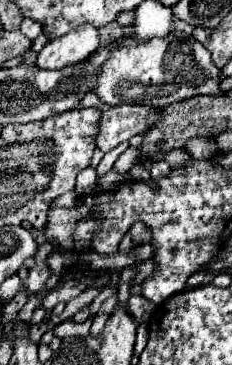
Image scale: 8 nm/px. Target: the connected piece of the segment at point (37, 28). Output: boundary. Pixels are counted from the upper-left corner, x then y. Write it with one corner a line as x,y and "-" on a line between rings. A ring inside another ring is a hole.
22,18
22,24
20,24
20,30
22,34
26,34
30,40
34,40
40,32
42,32
42,26
36,24
36,20
30,20
30,18

